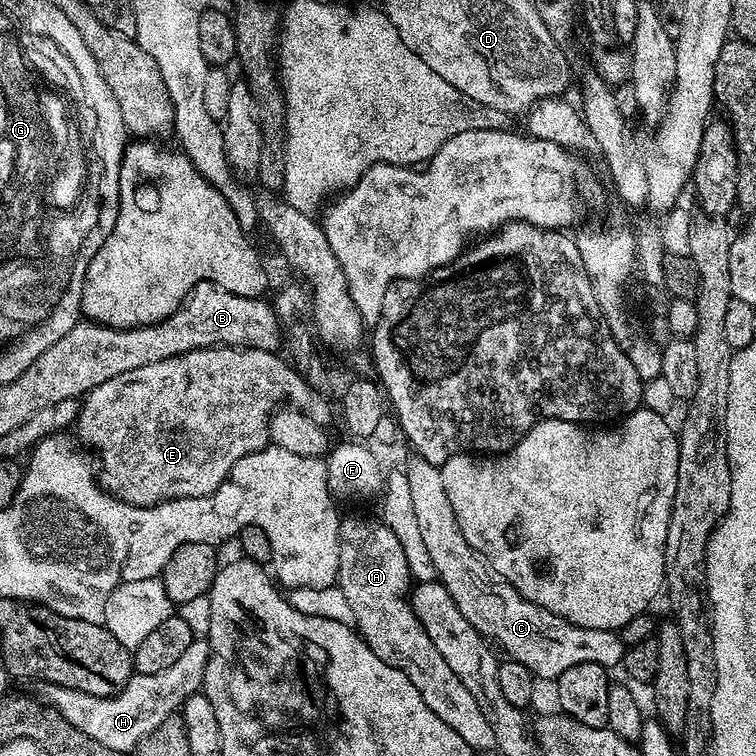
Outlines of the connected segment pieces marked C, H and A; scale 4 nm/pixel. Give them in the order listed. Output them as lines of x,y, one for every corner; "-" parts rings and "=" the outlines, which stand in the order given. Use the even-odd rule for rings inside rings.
415,454
409,455
409,457
408,465
403,465
402,471
406,476
407,485
410,486
411,503
419,525
419,533
422,534
427,553
434,562
434,570
439,583
444,584
446,590
450,590
450,598
454,598
454,606
458,606
458,610
462,610
462,618
466,618
466,622
470,622
470,626
474,626
474,630
478,630
481,636
495,645
501,653
504,651
503,655
507,659
522,662
522,666
526,666
526,670
530,670
532,675
541,681
555,681
557,676
570,670
570,666
582,666
582,662
594,662
609,670
619,669
623,665
626,646
622,642
619,631
594,630
571,624
561,616
529,600
524,600
514,586
507,584
489,566
488,561
470,546
470,542
466,542
462,530
454,518
454,506
450,506
450,498
446,495
446,486
442,483
439,467
426,462
=
194,638
179,656
178,662
170,666
170,670
158,670
158,674
136,672
117,696
82,694
80,690
46,683
39,685
38,696
43,703
56,708
58,714
62,714
62,718
74,726
74,730
90,734
94,742
102,742
102,746
110,746
110,750
128,754
146,737
154,734
154,730
158,730
166,718
177,715
186,698
197,695
203,689
207,661
207,639
=
347,516
340,522
340,549
338,550
338,586
342,594
346,594
346,602
350,602
350,610
354,610
355,629
374,650
386,666
394,666
394,670
402,670
418,694
426,701
426,706
456,731
462,742
466,742
477,753
484,754
487,748
496,748
494,730
490,730
490,722
486,722
486,714
482,714
482,706
474,702
474,694
458,682
458,674
446,666
446,658
438,654
434,642
430,642
430,634
422,626
422,622
414,614
409,592
414,579
402,544
394,532
380,518
371,520
368,516

